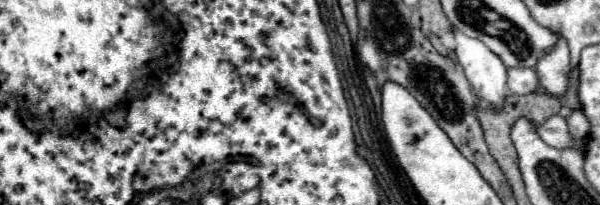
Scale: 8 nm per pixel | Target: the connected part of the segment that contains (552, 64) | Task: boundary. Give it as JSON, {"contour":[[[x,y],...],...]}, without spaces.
{"contour":[[[559,38],[553,52],[545,54],[539,60],[535,72],[539,76],[539,82],[547,90],[547,94],[555,98],[563,98],[567,94],[571,64],[569,64],[569,48],[563,38]]]}

